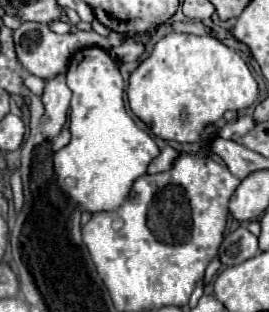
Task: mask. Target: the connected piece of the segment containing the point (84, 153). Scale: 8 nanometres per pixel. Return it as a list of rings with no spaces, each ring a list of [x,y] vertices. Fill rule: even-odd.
[[[101,47],[79,51],[67,71],[73,91],[69,107],[71,141],[55,153],[55,171],[61,189],[83,209],[113,211],[129,197],[133,179],[145,175],[151,159],[159,155],[155,139],[139,129],[123,105],[123,77],[117,61]]]

